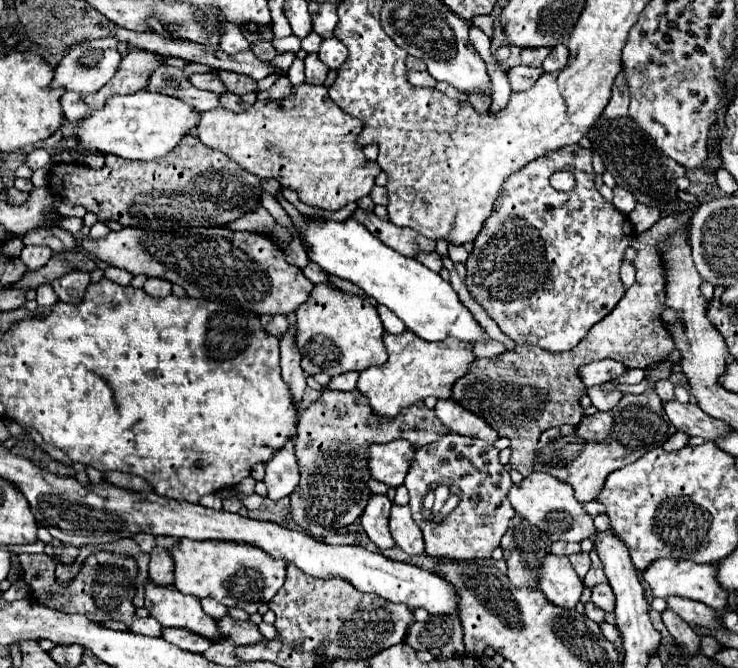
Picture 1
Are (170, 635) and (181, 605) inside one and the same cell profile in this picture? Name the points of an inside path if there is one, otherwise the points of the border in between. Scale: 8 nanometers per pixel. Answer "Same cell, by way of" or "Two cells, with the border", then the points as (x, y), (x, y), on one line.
Two cells, with the border (162, 628), (186, 629), (187, 631), (196, 633), (198, 636), (204, 637), (204, 640), (209, 640), (210, 642), (212, 642), (212, 644)

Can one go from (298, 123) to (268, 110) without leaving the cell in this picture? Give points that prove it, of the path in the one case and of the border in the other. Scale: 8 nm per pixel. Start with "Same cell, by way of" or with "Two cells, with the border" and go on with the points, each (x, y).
Same cell, by way of (283, 119)

